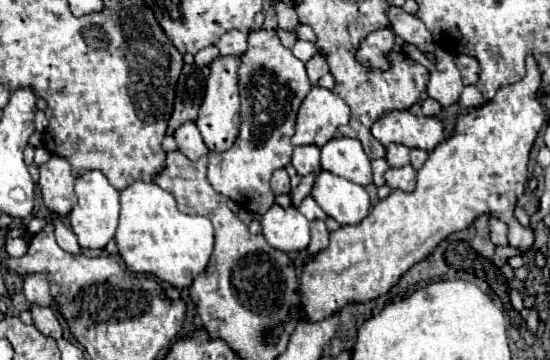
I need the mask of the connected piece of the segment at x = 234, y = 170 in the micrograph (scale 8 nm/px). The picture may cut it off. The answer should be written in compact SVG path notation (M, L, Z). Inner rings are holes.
M253 29L247 39L249 47L239 57L239 95L241 95L241 131L231 149L225 153L209 153L209 183L215 191L239 203L251 213L267 213L275 195L269 189L269 179L275 169L291 163L295 119L301 101L307 97L311 83L305 73L305 63L291 49L281 45L275 29Z

